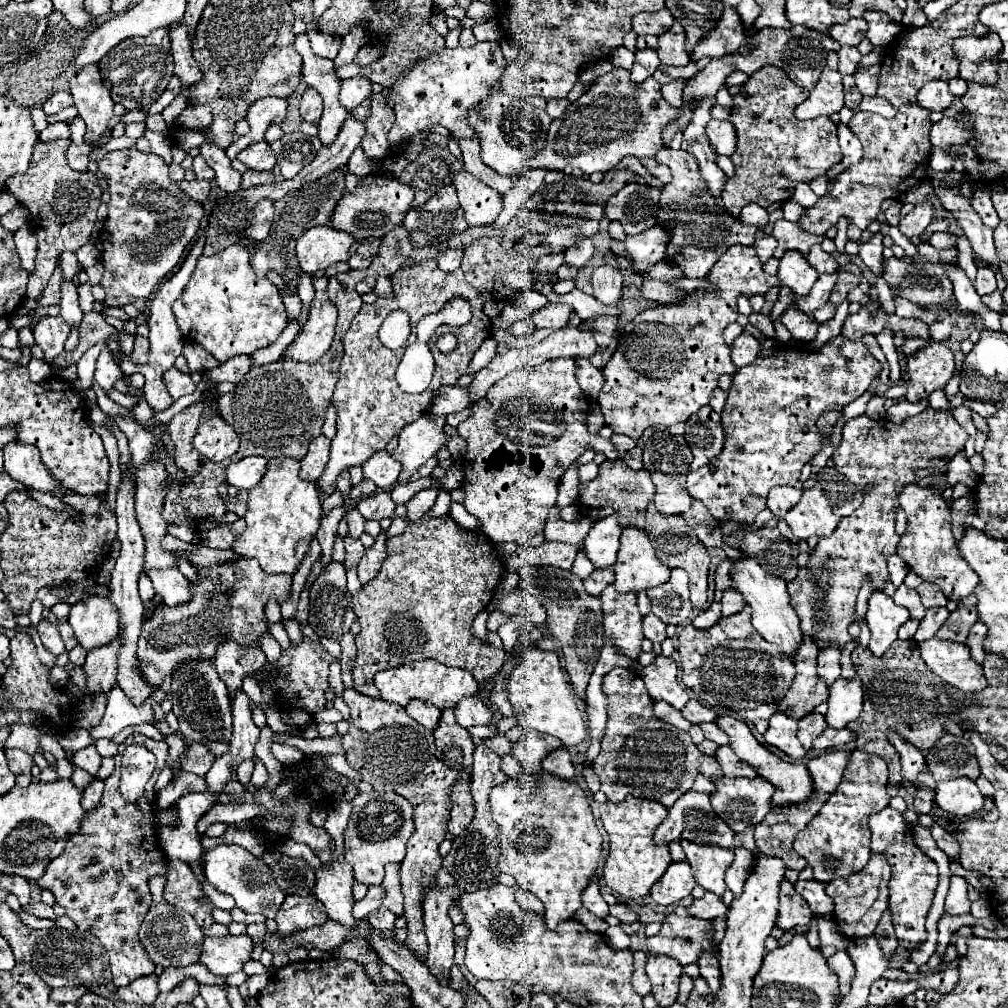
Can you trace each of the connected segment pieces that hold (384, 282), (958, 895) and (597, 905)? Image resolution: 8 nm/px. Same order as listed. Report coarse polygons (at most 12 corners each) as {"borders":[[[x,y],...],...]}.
{"borders":[[[378,276],[374,292],[382,298],[394,298],[390,278]],[[960,876],[950,878],[946,912],[954,916],[970,914],[966,894],[968,882]],[[596,882],[582,892],[582,904],[598,918],[608,916]]]}

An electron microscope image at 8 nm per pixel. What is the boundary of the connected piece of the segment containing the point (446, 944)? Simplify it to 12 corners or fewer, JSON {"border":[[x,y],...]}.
{"border":[[456,886],[424,894],[428,968],[444,986],[454,966]]}

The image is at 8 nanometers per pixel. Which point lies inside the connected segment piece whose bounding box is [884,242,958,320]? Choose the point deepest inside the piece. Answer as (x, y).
(924, 282)

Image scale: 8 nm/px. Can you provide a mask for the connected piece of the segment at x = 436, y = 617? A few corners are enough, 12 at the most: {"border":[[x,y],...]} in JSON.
{"border":[[450,514],[388,538],[352,598],[354,688],[414,660],[478,684],[506,652],[472,634],[504,578]]}

